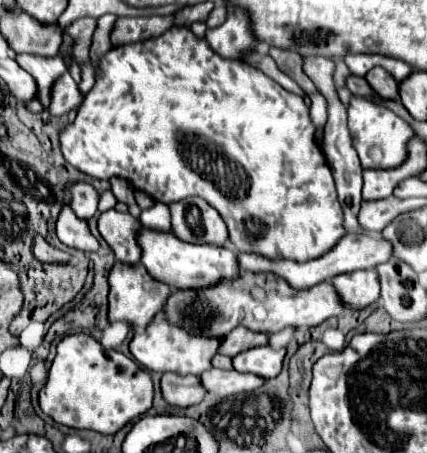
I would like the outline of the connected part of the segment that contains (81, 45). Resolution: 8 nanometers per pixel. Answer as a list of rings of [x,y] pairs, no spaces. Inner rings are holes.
[[[92,17],[76,19],[76,21],[70,23],[68,29],[66,29],[66,33],[74,39],[74,43],[72,43],[74,49],[72,49],[72,53],[74,53],[74,59],[76,59],[78,63],[86,63],[86,61],[89,61],[88,53],[94,29],[96,29],[96,19],[92,19]]]

